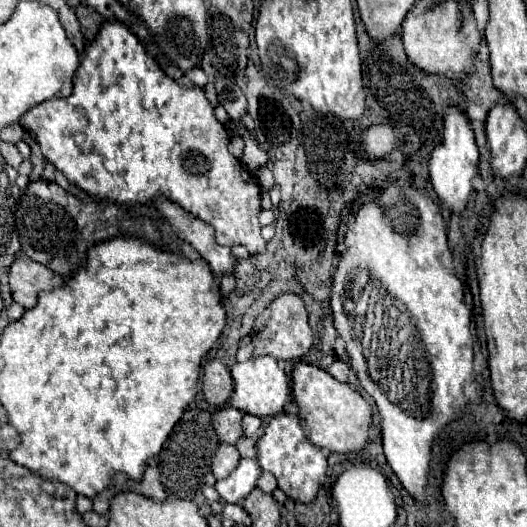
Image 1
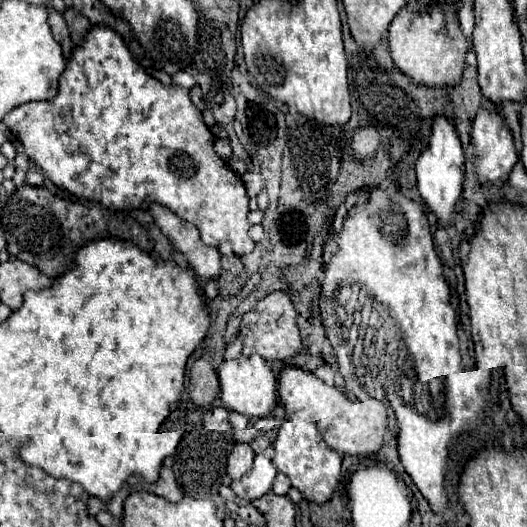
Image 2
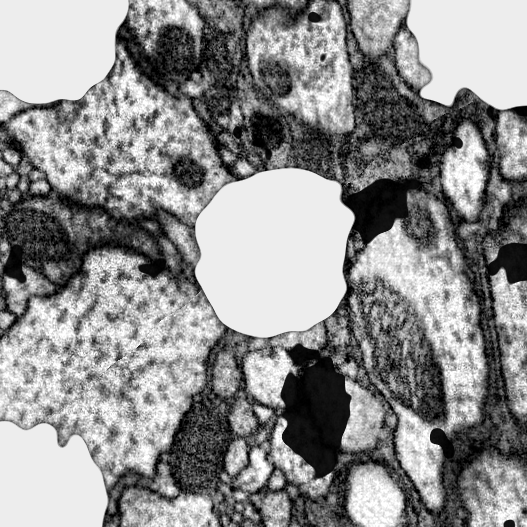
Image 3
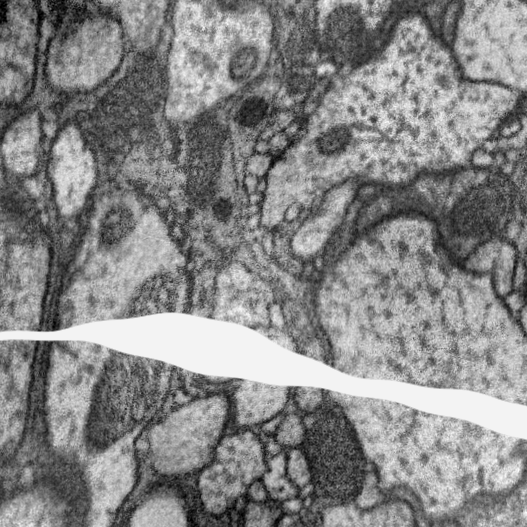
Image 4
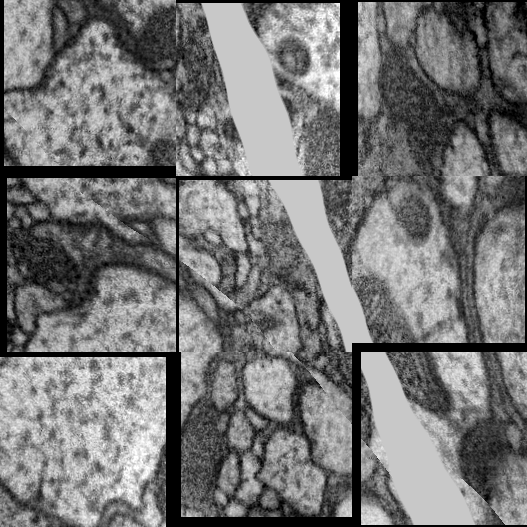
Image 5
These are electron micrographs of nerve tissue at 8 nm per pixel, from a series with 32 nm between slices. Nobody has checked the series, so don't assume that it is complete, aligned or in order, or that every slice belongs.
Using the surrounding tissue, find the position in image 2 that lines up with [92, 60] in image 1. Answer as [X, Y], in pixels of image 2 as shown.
[78, 61]

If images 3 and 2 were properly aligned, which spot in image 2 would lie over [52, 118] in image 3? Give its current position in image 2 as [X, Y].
[47, 113]

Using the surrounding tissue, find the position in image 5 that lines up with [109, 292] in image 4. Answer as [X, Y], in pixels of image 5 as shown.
[413, 280]

